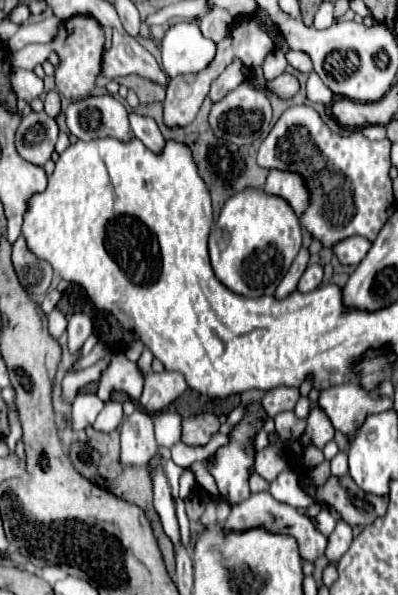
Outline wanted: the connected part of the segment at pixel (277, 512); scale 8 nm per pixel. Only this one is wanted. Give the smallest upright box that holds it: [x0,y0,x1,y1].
[223,492,327,560]

